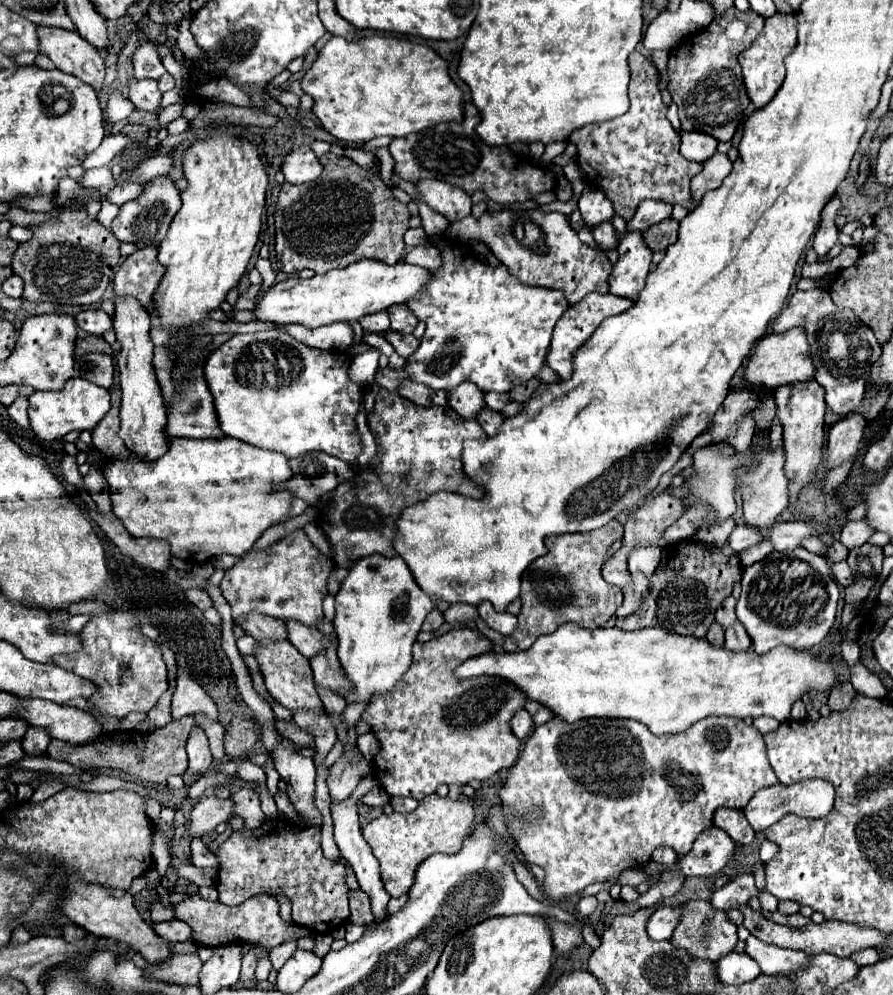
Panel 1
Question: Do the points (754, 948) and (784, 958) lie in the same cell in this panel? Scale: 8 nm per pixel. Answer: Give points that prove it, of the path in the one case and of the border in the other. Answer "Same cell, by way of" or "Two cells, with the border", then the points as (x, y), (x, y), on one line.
Same cell, by way of (769, 960)

